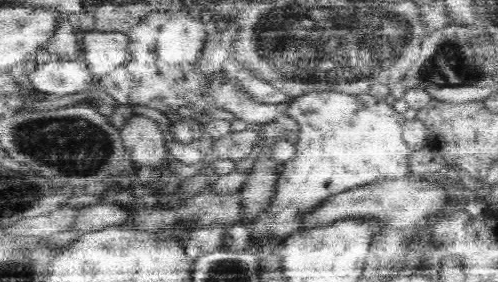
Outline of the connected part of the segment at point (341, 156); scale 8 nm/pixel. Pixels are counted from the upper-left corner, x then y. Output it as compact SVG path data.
M312 91L305 93L290 103L286 115L295 119L299 124L299 139L295 155L283 163L282 172L278 179L278 188L273 203L266 214L260 217L256 231L274 229L279 237L288 238L296 232L307 229L306 217L315 213L329 198L334 195L352 190L383 178L407 177L412 169L410 161L412 151L403 139L403 114L387 103L385 98L371 95L368 91L358 96L347 95L338 91Z

